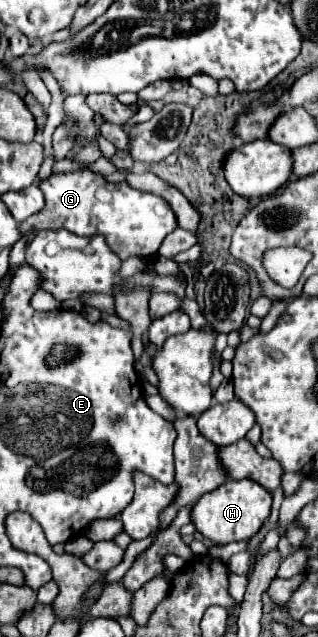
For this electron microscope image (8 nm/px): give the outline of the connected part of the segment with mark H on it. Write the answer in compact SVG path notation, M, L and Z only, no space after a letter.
M251 479L243 481L225 481L223 487L203 495L197 505L193 507L191 521L195 523L197 531L211 539L213 543L225 545L231 541L249 541L253 535L259 533L263 523L269 519L273 497L271 493Z

